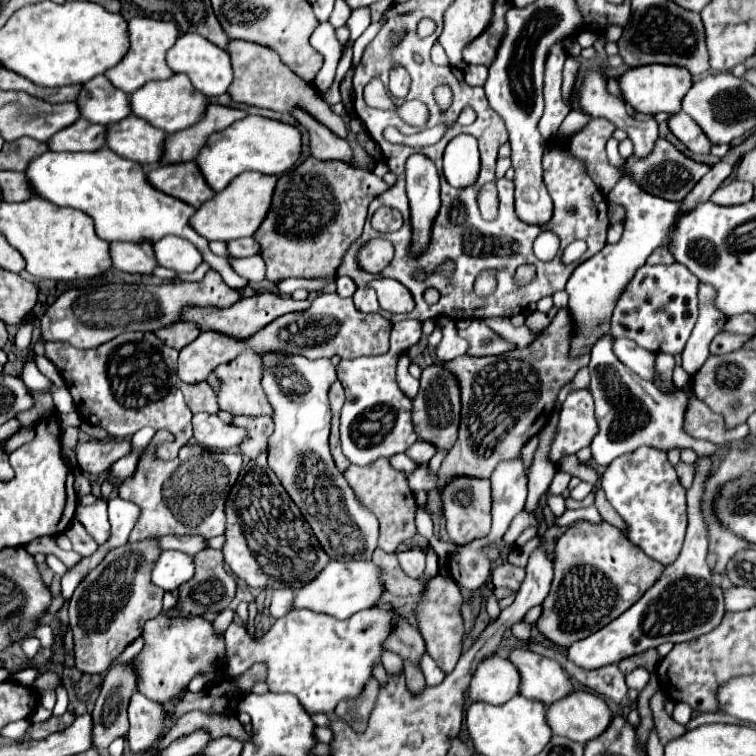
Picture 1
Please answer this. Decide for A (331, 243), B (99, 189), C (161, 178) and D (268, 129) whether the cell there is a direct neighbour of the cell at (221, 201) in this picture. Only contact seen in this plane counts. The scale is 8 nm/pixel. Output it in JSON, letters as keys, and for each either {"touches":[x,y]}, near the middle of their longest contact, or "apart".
{"A":{"touches":[268,209]},"B":{"touches":[194,229]},"C":{"touches":[206,201]},"D":{"touches":[243,172]}}

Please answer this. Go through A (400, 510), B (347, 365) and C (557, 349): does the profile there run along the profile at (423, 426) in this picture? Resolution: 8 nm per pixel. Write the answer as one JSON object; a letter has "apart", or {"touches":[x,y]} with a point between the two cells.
{"A":"apart","B":{"touches":[411,413]},"C":{"touches":[459,401]}}

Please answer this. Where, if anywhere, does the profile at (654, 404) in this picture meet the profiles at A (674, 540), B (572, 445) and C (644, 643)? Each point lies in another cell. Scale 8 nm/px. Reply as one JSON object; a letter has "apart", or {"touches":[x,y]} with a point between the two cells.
{"A":{"touches":[634,451]},"B":{"touches":[594,415]},"C":{"touches":[711,460]}}

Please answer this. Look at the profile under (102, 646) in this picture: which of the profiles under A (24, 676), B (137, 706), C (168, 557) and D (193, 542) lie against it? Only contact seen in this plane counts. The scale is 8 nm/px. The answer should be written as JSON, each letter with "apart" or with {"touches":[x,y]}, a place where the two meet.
{"A":"apart","B":"apart","C":{"touches":[151,572]},"D":{"touches":[158,545]}}

